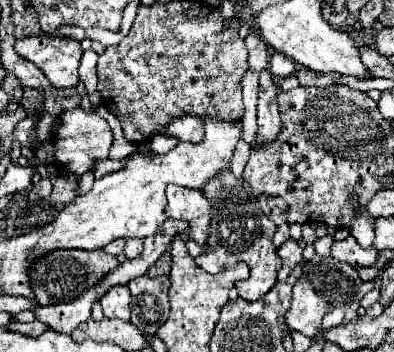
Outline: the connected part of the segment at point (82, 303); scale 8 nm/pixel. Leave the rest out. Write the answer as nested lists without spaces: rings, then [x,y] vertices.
[[[96,286],[86,290],[80,298],[66,302],[66,304],[54,304],[54,306],[40,306],[36,310],[36,318],[44,324],[48,324],[56,332],[72,334],[72,330],[86,322],[92,312],[92,304],[96,302]]]

